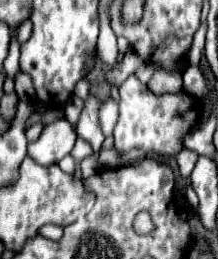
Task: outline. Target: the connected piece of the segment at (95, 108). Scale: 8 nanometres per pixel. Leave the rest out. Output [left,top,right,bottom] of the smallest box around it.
[76,94,104,152]

